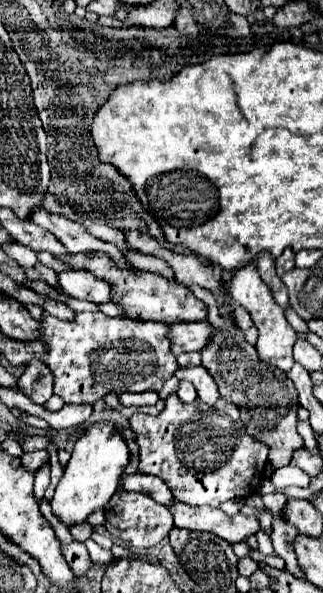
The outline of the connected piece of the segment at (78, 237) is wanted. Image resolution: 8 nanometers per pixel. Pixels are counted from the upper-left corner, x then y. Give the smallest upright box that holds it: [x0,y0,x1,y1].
[31,208,137,272]

